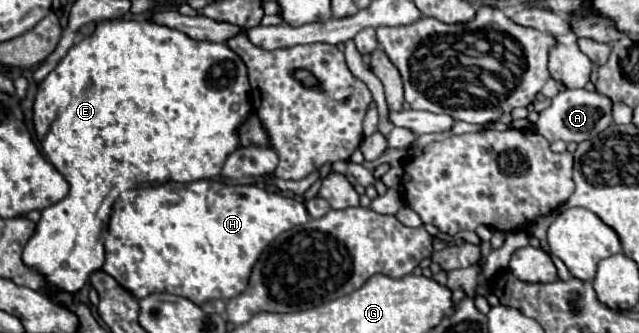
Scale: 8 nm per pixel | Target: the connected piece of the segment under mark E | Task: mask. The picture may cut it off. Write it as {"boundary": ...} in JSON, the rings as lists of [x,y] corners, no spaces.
{"boundary":[[[106,20],[100,22],[94,30],[92,36],[84,38],[82,42],[74,44],[68,54],[58,62],[58,66],[44,78],[44,82],[38,86],[36,92],[36,102],[34,102],[34,128],[36,128],[36,138],[46,154],[46,158],[54,164],[54,168],[70,182],[70,192],[64,200],[48,206],[42,210],[40,220],[36,222],[34,234],[24,246],[22,260],[26,266],[34,268],[38,274],[44,276],[46,280],[46,294],[54,296],[58,292],[68,292],[76,294],[90,278],[92,272],[102,268],[104,264],[104,240],[102,240],[102,230],[108,226],[110,214],[114,200],[120,196],[120,192],[128,188],[136,188],[142,184],[162,184],[162,182],[194,182],[194,180],[206,180],[214,178],[220,174],[222,164],[230,152],[234,152],[240,144],[238,130],[240,126],[248,120],[252,112],[250,104],[250,82],[248,82],[248,72],[238,54],[234,54],[226,44],[210,42],[210,54],[208,54],[208,42],[196,42],[188,38],[186,34],[178,30],[170,30],[166,26],[152,24],[148,20],[136,22],[136,20]]]}

